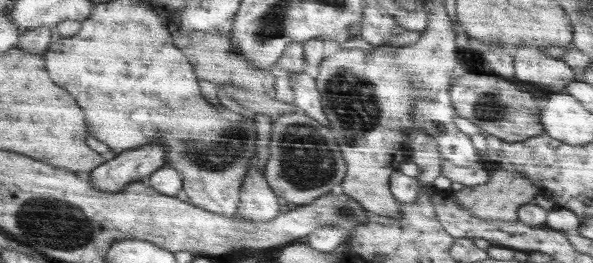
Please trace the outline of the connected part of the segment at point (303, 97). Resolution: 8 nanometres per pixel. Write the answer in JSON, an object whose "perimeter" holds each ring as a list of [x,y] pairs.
{"perimeter":[[[286,73],[289,79],[289,85],[294,93],[293,103],[298,108],[304,110],[306,115],[317,120],[322,126],[331,130],[329,120],[324,114],[324,109],[321,103],[321,94],[318,92],[315,82],[315,77],[306,73]]]}

